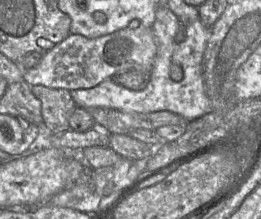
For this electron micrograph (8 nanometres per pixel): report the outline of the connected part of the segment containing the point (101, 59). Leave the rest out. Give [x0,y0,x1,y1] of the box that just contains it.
[23,20,157,89]

